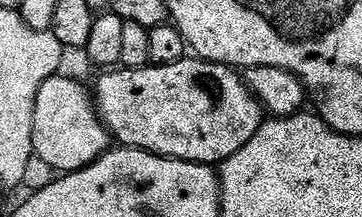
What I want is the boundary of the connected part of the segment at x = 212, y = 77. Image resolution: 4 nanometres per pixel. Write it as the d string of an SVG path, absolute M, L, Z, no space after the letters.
M186 58L175 62L171 66L163 66L162 64L155 64L144 68L126 68L121 66L116 70L106 71L104 74L106 76L101 76L97 80L97 92L95 88L95 107L97 114L101 117L105 127L109 129L112 139L118 145L126 148L142 148L144 152L154 152L156 156L168 156L174 160L186 160L192 164L220 166L225 163L227 158L231 158L231 154L235 154L240 148L247 146L247 142L251 142L251 138L255 138L255 134L263 123L261 103L249 91L242 73L238 69L230 68L227 64L210 64L209 61L200 58Z

